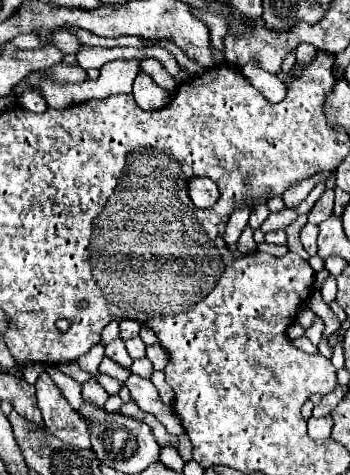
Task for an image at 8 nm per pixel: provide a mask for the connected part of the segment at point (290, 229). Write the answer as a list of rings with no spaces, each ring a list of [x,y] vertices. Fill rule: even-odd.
[[[301,215],[293,222],[293,224],[289,224],[289,226],[285,228],[285,232],[287,235],[287,247],[289,248],[289,251],[299,254],[304,260],[309,260],[310,256],[300,241],[301,226],[306,223],[307,215]]]

